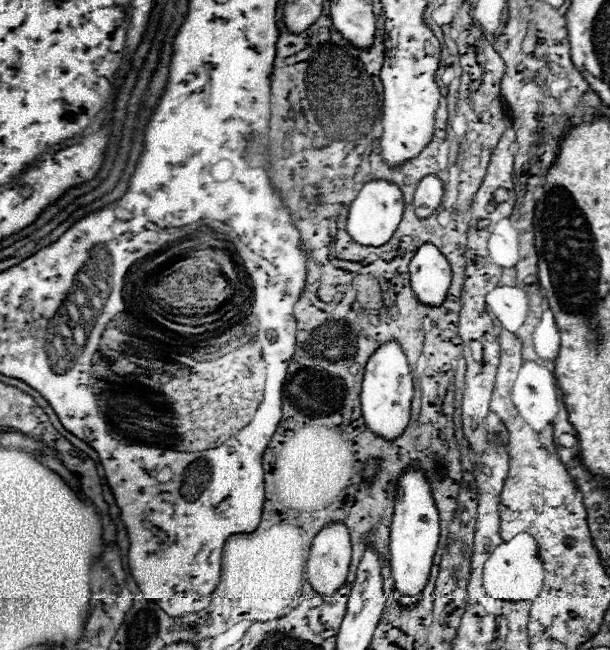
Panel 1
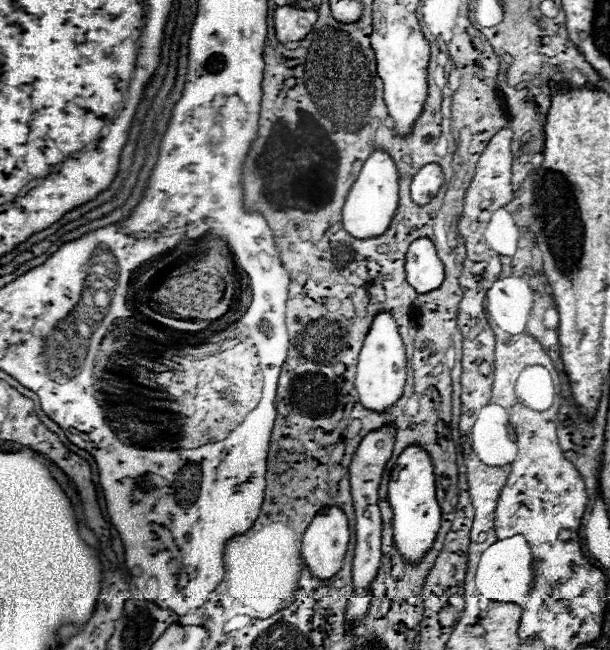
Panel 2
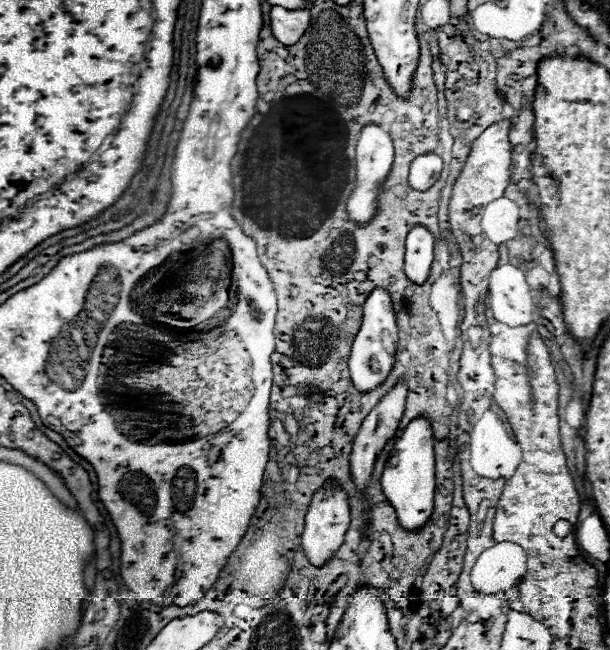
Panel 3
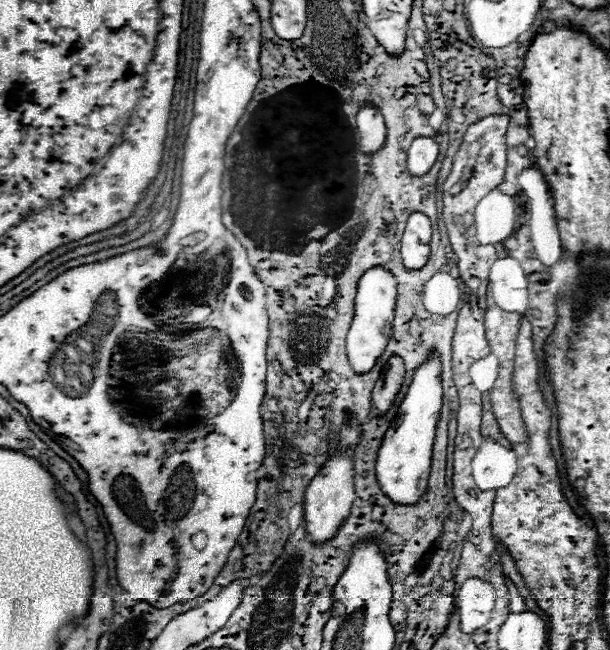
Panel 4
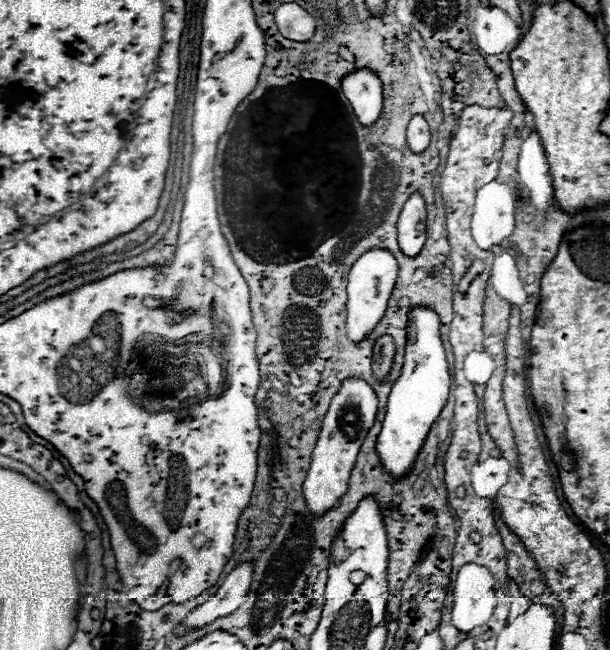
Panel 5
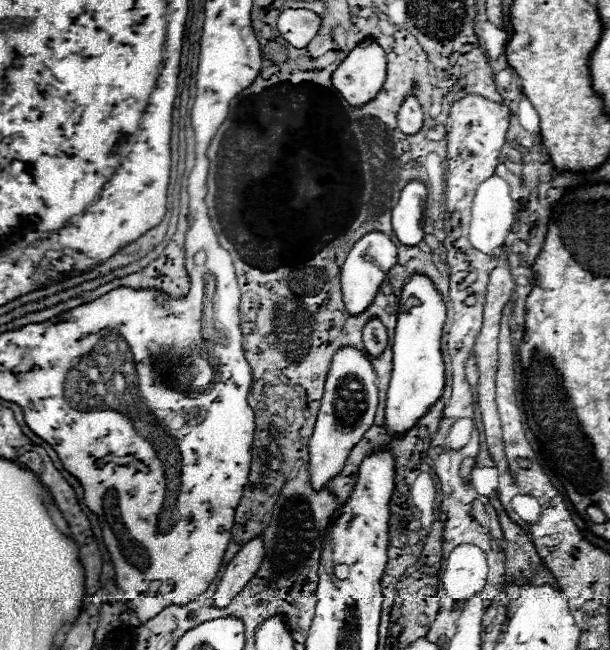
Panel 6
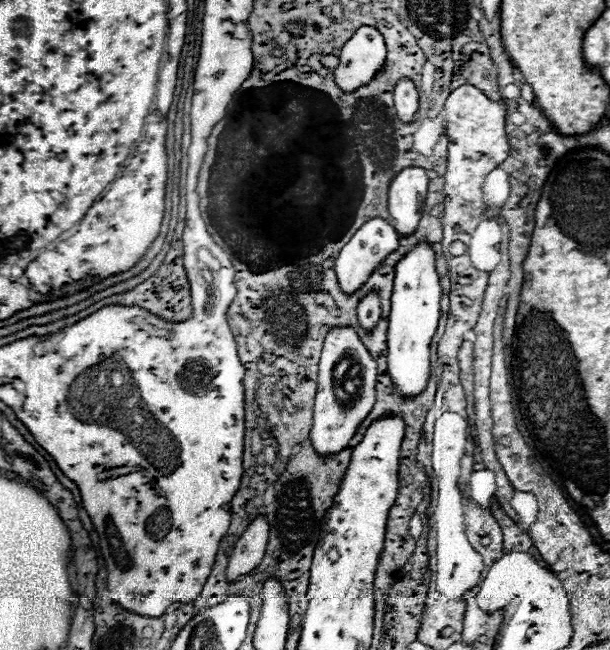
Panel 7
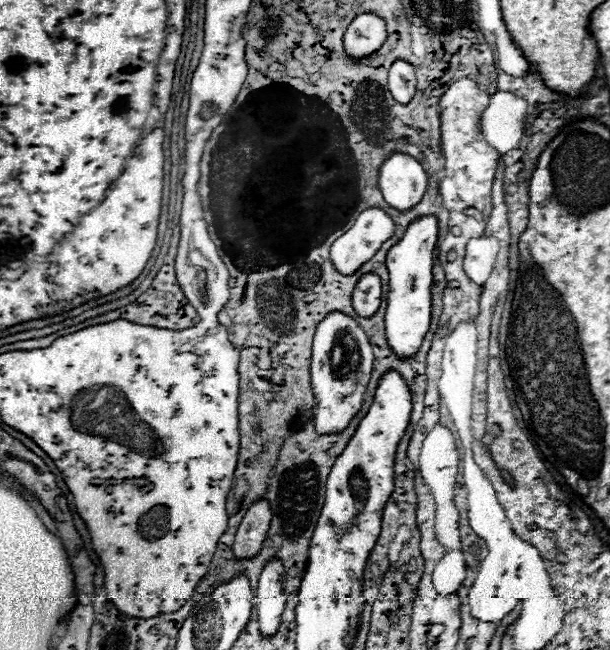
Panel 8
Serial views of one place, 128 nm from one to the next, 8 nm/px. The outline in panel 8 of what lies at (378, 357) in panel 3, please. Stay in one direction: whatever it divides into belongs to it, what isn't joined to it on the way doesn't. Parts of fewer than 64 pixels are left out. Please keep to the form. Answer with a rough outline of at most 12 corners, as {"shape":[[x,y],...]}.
{"shape":[[366,208],[330,248],[344,276],[394,234],[382,208]]}

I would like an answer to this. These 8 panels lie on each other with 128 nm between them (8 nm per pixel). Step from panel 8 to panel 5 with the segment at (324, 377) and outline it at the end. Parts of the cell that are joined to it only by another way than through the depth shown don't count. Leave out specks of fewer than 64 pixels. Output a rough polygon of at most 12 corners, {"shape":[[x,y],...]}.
{"shape":[[342,380],[302,484],[312,512],[348,490],[378,398]]}

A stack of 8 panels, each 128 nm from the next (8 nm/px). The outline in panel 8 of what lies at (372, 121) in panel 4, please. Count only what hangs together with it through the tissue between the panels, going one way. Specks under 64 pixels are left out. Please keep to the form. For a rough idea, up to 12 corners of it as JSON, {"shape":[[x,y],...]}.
{"shape":[[358,14],[344,34],[346,54],[372,54],[382,46],[386,22]]}

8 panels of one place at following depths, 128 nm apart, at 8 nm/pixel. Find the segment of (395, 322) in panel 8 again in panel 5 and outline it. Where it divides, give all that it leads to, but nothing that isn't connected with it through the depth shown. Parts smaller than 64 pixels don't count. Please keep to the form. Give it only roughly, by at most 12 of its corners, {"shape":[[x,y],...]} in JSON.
{"shape":[[408,314],[376,442],[402,476],[452,384],[440,316]]}

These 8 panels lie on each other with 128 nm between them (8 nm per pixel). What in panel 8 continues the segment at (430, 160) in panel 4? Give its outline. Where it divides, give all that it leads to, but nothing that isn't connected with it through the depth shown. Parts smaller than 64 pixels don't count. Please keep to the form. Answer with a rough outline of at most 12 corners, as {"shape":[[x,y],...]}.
{"shape":[[406,60],[392,62],[388,90],[402,104],[416,92],[416,72]]}

